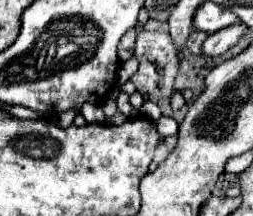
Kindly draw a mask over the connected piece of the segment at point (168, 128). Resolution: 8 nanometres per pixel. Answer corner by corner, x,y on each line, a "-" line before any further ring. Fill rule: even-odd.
162,116
162,118
158,118
158,120
154,122
154,130
156,130
162,138
166,138
166,136
174,136
174,134
178,132
178,124
176,124
176,120
172,120
172,118
168,118
168,116

